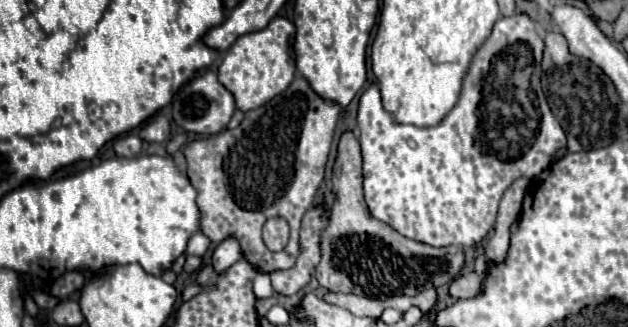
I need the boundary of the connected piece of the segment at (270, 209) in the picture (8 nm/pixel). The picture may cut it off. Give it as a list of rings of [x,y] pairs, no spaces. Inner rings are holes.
[[[295,77],[293,83],[277,95],[267,105],[247,111],[245,119],[237,129],[225,129],[217,135],[211,135],[207,139],[191,141],[183,147],[183,155],[187,159],[187,175],[193,183],[193,187],[199,191],[197,205],[203,213],[201,219],[201,231],[215,243],[223,243],[229,237],[235,237],[241,245],[243,257],[259,271],[259,273],[273,273],[281,269],[291,269],[295,265],[295,259],[299,255],[299,227],[303,213],[313,205],[315,193],[323,181],[325,175],[325,163],[329,157],[333,131],[339,119],[339,107],[323,101],[319,95],[315,95],[309,87],[309,83],[303,77]],[[269,217],[283,217],[287,219],[291,227],[289,245],[279,251],[271,253],[263,239],[261,229],[265,219]]]

